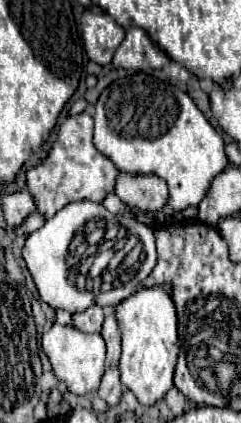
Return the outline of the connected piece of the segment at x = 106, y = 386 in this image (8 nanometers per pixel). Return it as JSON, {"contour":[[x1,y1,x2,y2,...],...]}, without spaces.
{"contour":[[109,367,101,379,101,387,99,387,99,397,105,399,109,405,117,405,121,401,123,395,123,383,119,379,119,369,117,367]]}

